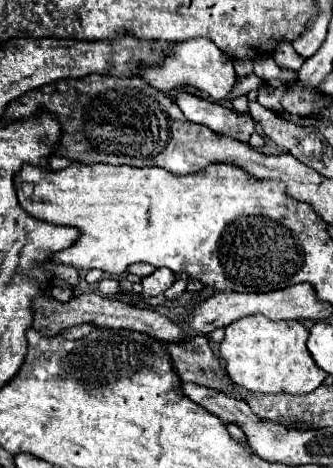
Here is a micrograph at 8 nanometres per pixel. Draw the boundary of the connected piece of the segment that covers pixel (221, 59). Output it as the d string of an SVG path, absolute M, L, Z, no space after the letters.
M195 37L195 39L189 39L189 41L175 43L175 47L165 51L165 59L161 59L161 63L157 63L157 67L161 71L149 71L145 67L145 69L139 71L137 77L147 81L151 87L155 87L161 93L167 93L167 91L177 89L177 87L191 85L199 91L205 91L215 101L221 101L229 95L229 91L233 89L235 77L237 77L235 69L233 69L233 61L229 61L227 55L211 39L205 39L205 37Z

